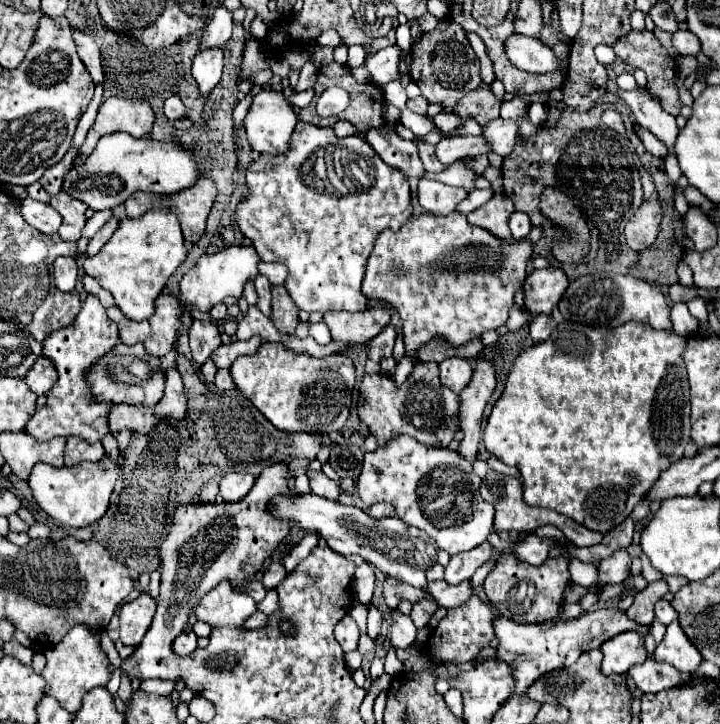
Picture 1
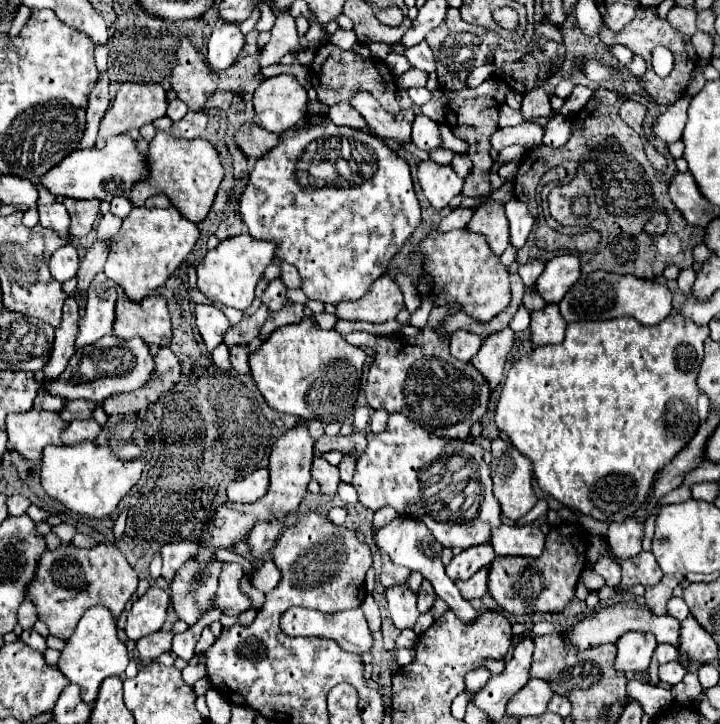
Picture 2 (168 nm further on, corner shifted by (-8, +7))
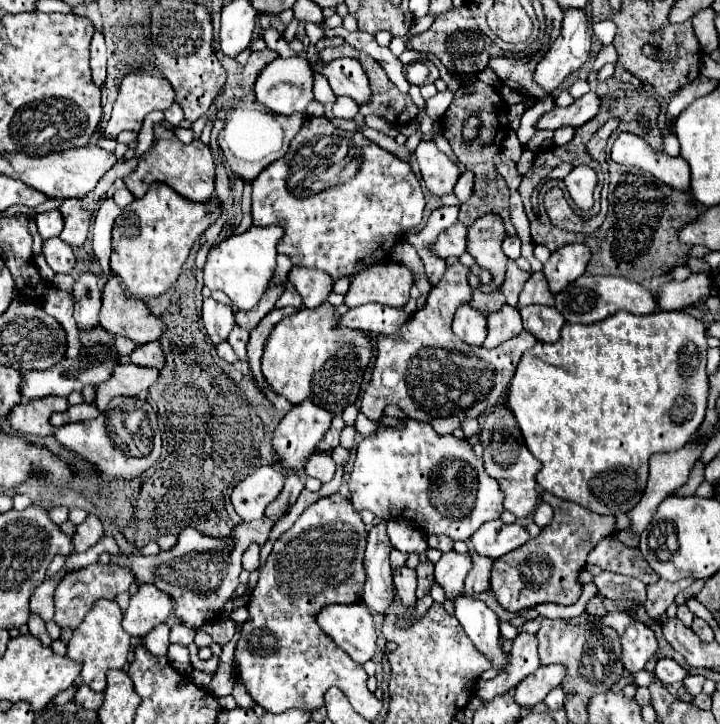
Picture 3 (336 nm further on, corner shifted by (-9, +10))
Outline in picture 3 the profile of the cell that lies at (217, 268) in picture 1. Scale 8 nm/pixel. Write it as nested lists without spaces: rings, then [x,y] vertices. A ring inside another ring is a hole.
[[[278,225],[268,227],[250,227],[246,233],[224,239],[214,245],[208,253],[208,261],[204,265],[204,285],[208,289],[224,291],[240,311],[250,311],[266,291],[276,267],[276,243],[282,237],[282,229]]]

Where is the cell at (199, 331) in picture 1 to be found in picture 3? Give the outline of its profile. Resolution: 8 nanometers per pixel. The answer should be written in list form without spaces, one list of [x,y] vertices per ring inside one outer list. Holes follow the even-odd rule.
[[[208,297],[208,299],[204,299],[204,305],[202,305],[202,323],[204,323],[212,343],[220,345],[222,341],[228,339],[228,335],[234,327],[234,313],[230,307]]]

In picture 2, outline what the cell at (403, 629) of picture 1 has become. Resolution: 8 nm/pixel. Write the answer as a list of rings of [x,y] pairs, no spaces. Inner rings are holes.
[[[397,584],[393,588],[387,588],[385,596],[387,596],[387,604],[389,604],[393,624],[399,630],[413,628],[417,618],[419,618],[417,594],[407,584]]]

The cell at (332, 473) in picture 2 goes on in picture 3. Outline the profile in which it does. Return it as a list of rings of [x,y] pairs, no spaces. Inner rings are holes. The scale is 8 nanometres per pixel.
[[[314,453],[306,463],[306,475],[316,477],[322,483],[328,483],[334,477],[334,471],[336,471],[336,463],[332,461],[330,455],[324,453]]]

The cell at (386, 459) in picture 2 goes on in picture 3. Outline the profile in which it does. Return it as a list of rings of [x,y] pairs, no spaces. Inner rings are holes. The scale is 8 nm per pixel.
[[[402,419],[402,427],[380,427],[376,433],[364,437],[356,451],[356,461],[350,473],[350,493],[352,493],[352,505],[354,509],[368,509],[380,519],[408,519],[414,521],[418,527],[424,527],[430,535],[448,535],[452,541],[468,541],[474,531],[490,521],[498,519],[504,511],[502,507],[502,491],[498,483],[484,471],[482,459],[474,455],[474,449],[468,441],[460,441],[454,435],[438,435],[430,425],[414,419]],[[464,477],[476,477],[476,483],[470,487],[476,495],[474,509],[468,517],[452,517],[448,515],[448,509],[452,505],[458,505],[464,495],[468,493],[464,489]]]

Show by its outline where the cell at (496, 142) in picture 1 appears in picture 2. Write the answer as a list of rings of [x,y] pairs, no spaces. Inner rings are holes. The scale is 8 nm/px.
[[[545,78],[537,80],[535,88],[531,92],[523,94],[523,106],[521,106],[521,114],[525,118],[533,118],[533,116],[549,116],[551,114],[551,104],[549,104],[549,94],[543,90],[545,86]]]

